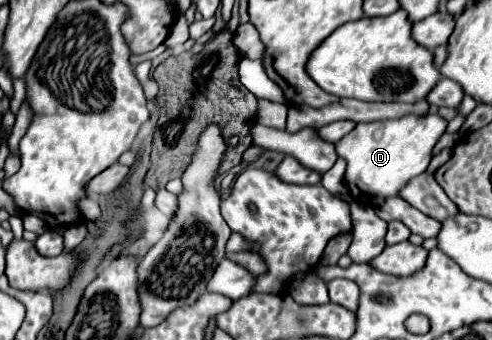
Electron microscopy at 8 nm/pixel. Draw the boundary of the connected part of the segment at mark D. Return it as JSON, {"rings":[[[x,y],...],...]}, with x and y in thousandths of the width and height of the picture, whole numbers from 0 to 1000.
{"rings":[[[823,338],[811,350],[783,350],[762,362],[726,362],[681,438],[705,474],[701,544],[722,591],[766,609],[778,585],[811,568],[815,550],[843,515],[860,509],[876,474],[876,438],[904,391],[909,356],[892,338]]]}

